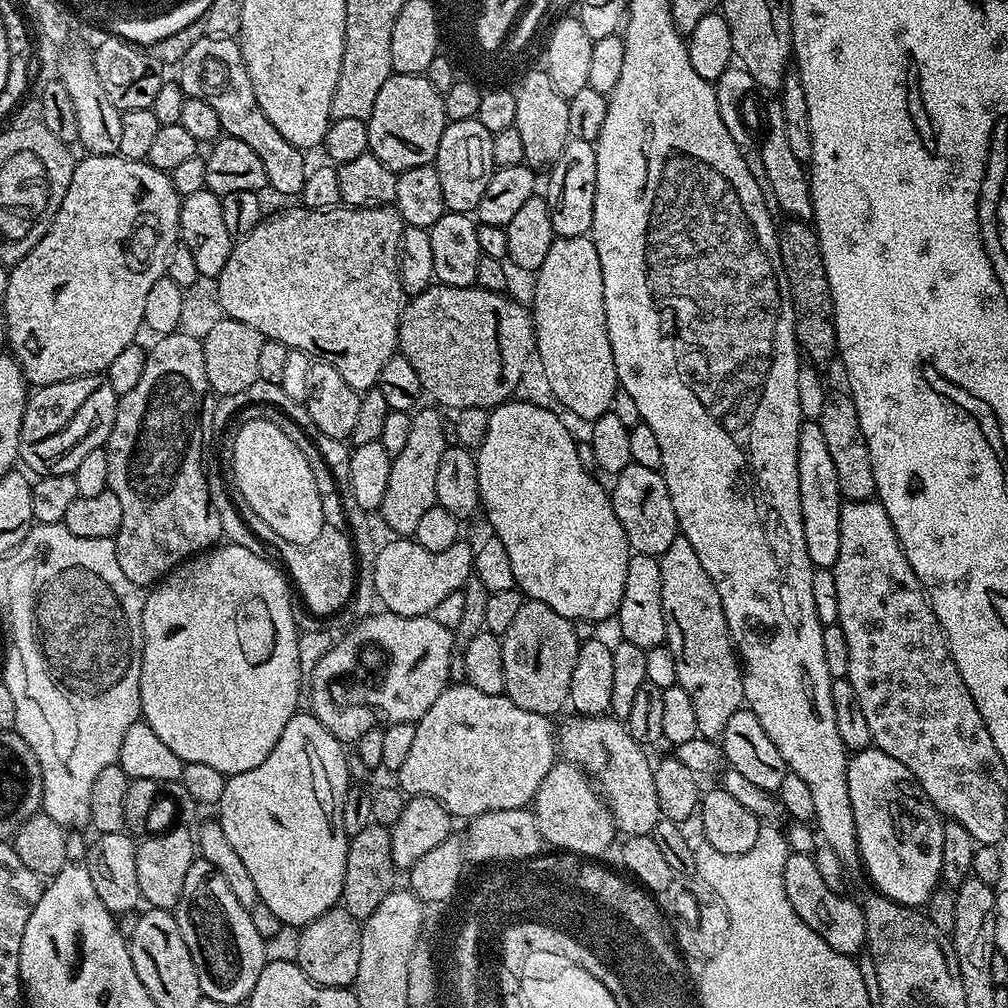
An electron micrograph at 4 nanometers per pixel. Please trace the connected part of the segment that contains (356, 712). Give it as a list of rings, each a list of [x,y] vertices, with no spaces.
[[[380,610],[377,616],[360,620],[344,637],[337,639],[332,649],[314,666],[306,684],[306,692],[312,695],[312,715],[342,742],[354,742],[366,730],[384,728],[390,724],[406,722],[415,724],[434,706],[438,694],[450,683],[448,671],[452,657],[453,629],[442,626],[431,616],[396,616],[390,611]]]

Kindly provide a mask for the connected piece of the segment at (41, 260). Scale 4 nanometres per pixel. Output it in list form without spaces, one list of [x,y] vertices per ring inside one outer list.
[[[89,154],[84,161],[77,163],[72,169],[70,186],[66,186],[66,198],[62,198],[62,206],[56,215],[56,221],[50,226],[48,233],[22,258],[11,265],[8,273],[8,285],[2,293],[2,310],[6,314],[8,327],[8,348],[11,355],[20,363],[24,371],[24,378],[29,385],[45,388],[54,382],[66,382],[70,378],[79,376],[94,376],[107,373],[110,362],[135,342],[135,335],[140,323],[144,322],[146,310],[146,293],[158,278],[165,275],[168,267],[168,256],[178,243],[180,235],[180,201],[182,197],[177,192],[171,175],[158,170],[147,160],[128,160],[119,154],[115,156],[93,156]]]

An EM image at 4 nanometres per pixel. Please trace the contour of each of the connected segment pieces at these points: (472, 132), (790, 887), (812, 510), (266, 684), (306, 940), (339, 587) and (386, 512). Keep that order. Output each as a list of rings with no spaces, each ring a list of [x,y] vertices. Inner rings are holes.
[[[448,120],[442,130],[442,142],[438,142],[438,154],[434,166],[442,181],[442,198],[449,212],[475,213],[482,194],[496,168],[492,132],[477,120]]]
[[[789,851],[786,866],[782,870],[782,883],[786,886],[786,898],[790,898],[790,906],[794,906],[794,914],[798,914],[798,918],[802,918],[802,922],[806,922],[806,926],[810,926],[810,930],[814,930],[814,934],[821,936],[835,952],[843,956],[855,957],[865,951],[866,918],[863,907],[857,901],[855,904],[850,897],[843,896],[843,891],[826,886],[826,878],[818,874],[815,859],[809,853],[807,856],[804,852]]]
[[[805,420],[798,430],[798,490],[802,502],[802,534],[806,534],[806,554],[810,554],[813,569],[831,569],[834,562],[838,562],[838,522],[842,497],[822,426],[815,420]]]
[[[224,542],[185,560],[182,564],[177,564],[145,595],[142,610],[144,653],[140,679],[142,718],[154,730],[154,734],[158,734],[158,738],[162,738],[162,742],[166,742],[166,746],[170,746],[170,750],[174,750],[174,754],[178,754],[178,758],[185,764],[202,762],[205,766],[214,766],[214,770],[223,772],[227,777],[242,774],[246,770],[254,770],[254,766],[266,762],[266,754],[270,754],[270,750],[278,746],[278,738],[282,738],[286,722],[290,722],[290,718],[295,716],[301,707],[302,673],[298,662],[297,613],[292,612],[293,593],[290,591],[285,573],[272,563],[271,559],[263,560],[258,558],[258,554],[250,554],[250,550],[245,550],[242,546]]]
[[[343,906],[332,908],[326,914],[322,914],[314,922],[305,924],[299,929],[300,941],[296,944],[296,956],[294,962],[316,984],[327,988],[346,988],[356,983],[358,974],[358,954],[362,954],[362,942],[360,941],[361,921],[355,920]]]
[[[232,490],[227,495],[230,502],[234,502],[236,509],[240,511],[242,522],[246,522],[246,526],[250,526],[250,530],[254,530],[256,537],[263,540],[275,555],[276,552],[280,555],[279,563],[282,565],[283,571],[290,577],[298,596],[298,591],[300,591],[305,606],[309,608],[307,611],[313,617],[315,617],[314,615],[332,616],[351,598],[352,587],[356,584],[358,557],[354,551],[353,541],[343,527],[340,529],[325,526],[322,534],[318,534],[318,538],[314,538],[314,542],[309,544],[286,542],[286,538],[278,538],[278,534],[274,534],[270,530],[270,526],[266,526],[266,522],[262,522],[262,518],[258,518],[258,514],[254,514],[254,510],[250,510],[248,503],[240,499],[239,492]]]
[[[435,407],[423,408],[411,413],[412,421],[406,446],[402,454],[392,457],[390,486],[386,486],[386,498],[382,498],[378,513],[379,519],[384,519],[385,526],[392,534],[400,538],[411,537],[426,510],[437,507],[434,486],[438,478],[438,465],[444,449],[450,444],[446,420],[439,416],[441,413]]]

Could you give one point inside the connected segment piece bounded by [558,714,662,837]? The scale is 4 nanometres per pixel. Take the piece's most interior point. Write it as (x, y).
(601, 745)

